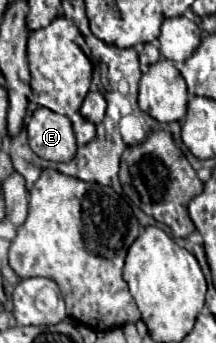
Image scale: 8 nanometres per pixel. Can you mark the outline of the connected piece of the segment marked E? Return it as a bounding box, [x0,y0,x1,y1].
[28,108,76,162]

